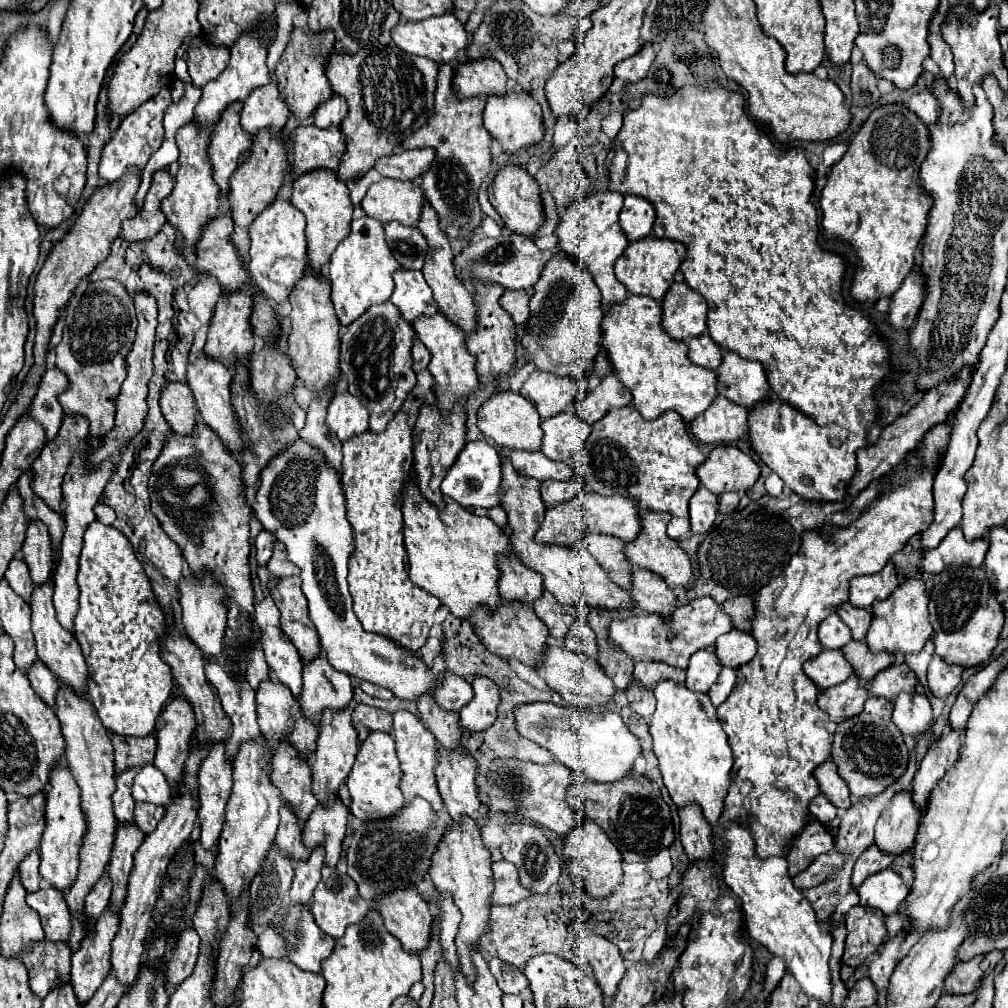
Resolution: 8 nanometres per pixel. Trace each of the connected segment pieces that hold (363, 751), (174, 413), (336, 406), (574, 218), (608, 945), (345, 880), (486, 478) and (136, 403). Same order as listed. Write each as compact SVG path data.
M371 732L359 746L357 760L347 778L347 786L351 792L351 812L359 820L375 820L393 816L399 808L403 808L405 798L399 790L399 778L403 778L403 770L399 766L399 756L395 754L395 740L387 732Z
M167 384L161 392L161 412L173 432L191 434L195 430L195 422L199 418L199 408L195 406L195 398L187 384Z
M339 390L329 402L325 422L331 436L347 442L347 438L359 436L369 428L369 412L355 396Z
M595 192L585 198L575 200L563 214L559 226L557 226L557 238L559 246L579 262L587 266L593 280L597 282L601 290L601 306L603 310L611 310L611 306L627 300L627 288L615 278L613 266L615 260L623 254L623 250L629 246L627 236L623 236L623 228L619 226L619 212L623 208L623 194L621 192Z
M591 934L583 940L577 940L573 946L573 952L591 964L595 980L601 986L605 1000L611 1002L613 996L617 994L619 982L627 972L619 948L607 938Z
M325 866L323 868L323 876L313 892L313 902L309 904L309 910L311 914L315 916L315 922L317 926L331 938L341 938L345 934L345 928L349 924L355 924L359 922L367 910L369 910L369 904L357 894L357 884L347 876L347 874L341 874L337 868L329 868Z
M467 442L459 458L447 472L445 480L441 482L441 492L465 508L477 508L477 506L493 508L499 506L503 498L501 480L503 480L503 458L499 448L487 442Z
M137 294L135 296L135 312L137 312L137 320L139 320L139 326L137 326L137 336L135 336L135 342L127 354L127 378L121 386L121 394L117 398L117 414L115 414L115 428L105 436L103 444L99 446L99 450L95 450L91 456L89 456L89 462L91 462L91 470L95 470L95 466L101 466L107 458L113 458L117 454L123 452L123 448L127 448L127 442L131 438L135 438L139 434L139 430L143 430L143 424L145 424L145 416L147 416L147 382L153 374L153 342L155 342L155 328L157 328L157 304L155 304L155 298L153 296L147 296L147 294Z

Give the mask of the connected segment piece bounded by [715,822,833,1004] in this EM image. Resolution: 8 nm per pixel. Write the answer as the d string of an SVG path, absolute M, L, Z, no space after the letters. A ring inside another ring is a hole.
M733 822L725 830L715 830L721 838L727 840L727 854L725 854L725 882L741 900L745 928L753 940L763 944L773 956L781 958L785 970L801 984L803 992L809 998L829 1004L833 992L831 980L831 946L833 936L825 932L809 904L807 898L795 888L785 858L767 858L761 860L755 856L755 844L751 834L735 826Z

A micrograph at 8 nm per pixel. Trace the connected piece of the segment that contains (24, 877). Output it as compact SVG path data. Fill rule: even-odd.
M33 852L29 854L21 864L19 864L19 876L21 876L21 884L27 892L35 892L39 890L39 854Z

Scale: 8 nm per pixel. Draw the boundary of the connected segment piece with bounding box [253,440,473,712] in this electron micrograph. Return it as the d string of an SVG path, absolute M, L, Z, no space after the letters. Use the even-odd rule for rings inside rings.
M297 440L283 454L273 458L261 472L253 514L261 520L265 530L273 532L287 546L289 560L301 568L309 614L319 632L321 648L335 670L349 674L353 680L383 686L403 700L419 700L423 694L431 692L437 706L447 712L459 712L473 698L473 688L467 680L447 670L435 672L427 668L415 652L399 646L395 640L363 630L353 612L353 600L345 580L347 562L353 552L353 528L345 516L345 496L339 478L335 470L327 466L319 450L311 450L309 444Z

